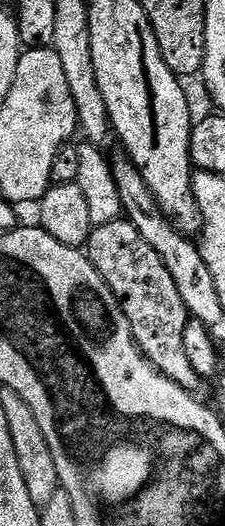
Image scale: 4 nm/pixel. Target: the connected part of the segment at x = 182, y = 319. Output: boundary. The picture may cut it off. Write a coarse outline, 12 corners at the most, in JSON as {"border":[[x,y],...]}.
{"border":[[120,218],[85,255],[118,298],[135,344],[192,394],[187,307],[161,254]]}

